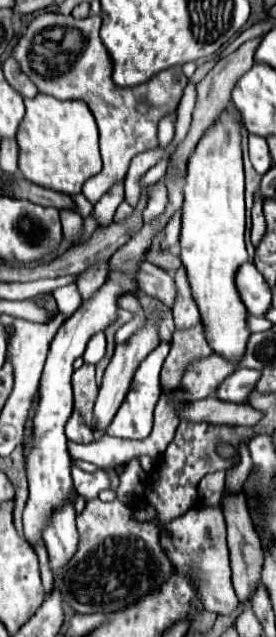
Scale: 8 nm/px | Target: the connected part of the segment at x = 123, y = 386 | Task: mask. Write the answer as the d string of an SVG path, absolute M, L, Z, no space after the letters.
M145 321L145 327L141 331L137 331L131 339L127 339L125 343L117 345L113 359L109 361L105 375L103 375L103 383L99 387L99 397L95 403L95 419L97 419L97 427L93 429L95 439L101 439L105 435L107 425L111 423L113 415L117 413L119 405L123 403L123 397L127 395L127 389L131 389L131 377L135 375L135 369L139 367L139 363L159 345L159 335L157 335L157 321Z

